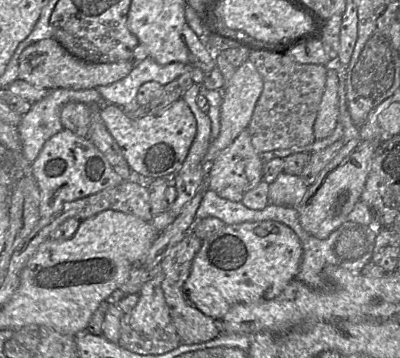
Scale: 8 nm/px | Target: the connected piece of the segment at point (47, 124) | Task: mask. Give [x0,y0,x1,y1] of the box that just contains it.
[17,89,101,164]

